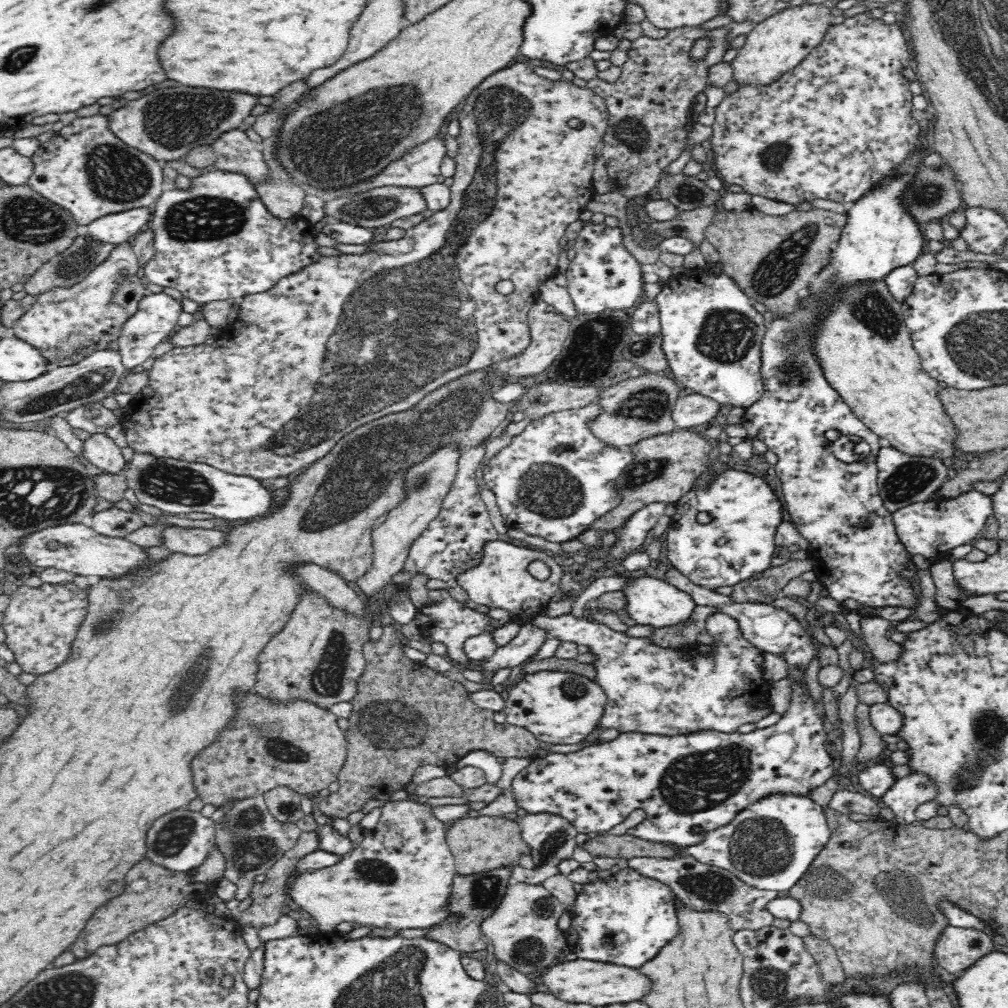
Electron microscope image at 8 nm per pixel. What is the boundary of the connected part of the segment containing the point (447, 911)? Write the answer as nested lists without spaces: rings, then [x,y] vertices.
[[[386,799],[378,823],[363,833],[363,841],[332,866],[299,874],[292,884],[291,898],[303,910],[316,918],[320,930],[332,930],[340,922],[354,922],[354,926],[371,925],[376,928],[427,928],[444,924],[452,916],[453,878],[457,874],[454,855],[445,839],[444,822],[433,813],[434,806],[416,800],[391,802]]]

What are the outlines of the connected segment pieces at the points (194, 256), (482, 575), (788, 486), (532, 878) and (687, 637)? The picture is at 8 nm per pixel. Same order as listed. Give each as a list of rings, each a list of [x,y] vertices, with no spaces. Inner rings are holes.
[[[209,169],[204,170],[202,175],[195,177],[191,180],[190,186],[186,189],[174,189],[168,190],[162,193],[162,196],[158,198],[158,202],[153,207],[154,218],[148,228],[154,231],[154,249],[153,256],[150,257],[146,266],[144,266],[145,281],[160,285],[162,287],[170,287],[179,290],[184,298],[189,298],[194,302],[198,302],[200,305],[208,302],[214,302],[216,300],[228,300],[228,298],[234,298],[237,301],[243,297],[266,292],[277,285],[282,278],[290,277],[294,274],[301,273],[302,270],[309,269],[310,266],[316,264],[316,262],[322,260],[324,255],[320,255],[318,252],[318,244],[316,244],[316,236],[318,232],[315,230],[315,226],[310,225],[308,220],[300,216],[293,218],[282,219],[274,217],[266,205],[262,203],[262,199],[256,189],[256,182],[253,182],[252,178],[249,178],[248,174],[242,174],[241,171],[230,170],[218,170]]]
[[[491,539],[482,546],[482,558],[479,559],[478,566],[464,570],[455,580],[468,593],[472,606],[484,604],[488,608],[504,608],[510,612],[511,622],[526,624],[538,614],[544,614],[544,609],[550,604],[552,596],[560,590],[561,577],[560,562],[556,562],[546,551],[530,546],[516,546],[514,541]],[[533,560],[542,560],[551,568],[548,579],[538,580],[530,574],[528,564]]]
[[[911,174],[891,175],[882,179],[864,197],[859,198],[847,212],[848,222],[844,225],[840,241],[827,257],[819,274],[800,295],[798,305],[792,314],[774,320],[766,328],[761,345],[760,374],[764,385],[762,396],[745,409],[742,423],[747,436],[752,440],[758,438],[767,446],[767,450],[778,456],[775,471],[782,481],[785,509],[788,510],[793,523],[809,542],[813,554],[814,569],[811,577],[820,581],[829,592],[829,596],[840,603],[847,612],[855,612],[862,608],[884,608],[884,606],[902,606],[914,610],[920,606],[920,589],[913,578],[904,578],[897,572],[902,572],[912,554],[906,550],[900,540],[893,513],[883,503],[878,489],[877,456],[884,442],[872,432],[848,406],[841,394],[830,386],[825,377],[824,366],[817,358],[818,332],[814,326],[818,320],[824,320],[830,313],[828,306],[832,300],[840,298],[844,301],[848,289],[858,285],[877,285],[885,280],[894,270],[913,265],[922,254],[923,236],[918,224],[911,219],[899,200],[906,184],[910,182]],[[826,430],[838,430],[842,436],[856,434],[870,445],[870,452],[862,462],[845,463],[838,460],[832,451],[832,441],[824,437]]]
[[[526,813],[524,818],[518,820],[518,824],[521,829],[522,840],[530,848],[530,854],[533,858],[533,868],[513,867],[512,874],[510,874],[510,885],[516,883],[542,885],[544,880],[559,873],[559,862],[571,858],[574,848],[579,846],[578,842],[576,842],[576,836],[579,833],[568,820],[550,813]]]
[[[696,605],[684,622],[656,629],[649,638],[651,642],[658,642],[666,647],[684,647],[695,644],[698,633],[704,631],[707,618],[718,611],[722,610],[710,605]]]

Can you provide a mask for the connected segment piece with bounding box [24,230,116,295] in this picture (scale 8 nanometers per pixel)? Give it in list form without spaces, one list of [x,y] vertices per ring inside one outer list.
[[[83,230],[72,246],[54,255],[24,284],[27,294],[39,295],[54,286],[72,286],[102,265],[116,245],[92,239]]]

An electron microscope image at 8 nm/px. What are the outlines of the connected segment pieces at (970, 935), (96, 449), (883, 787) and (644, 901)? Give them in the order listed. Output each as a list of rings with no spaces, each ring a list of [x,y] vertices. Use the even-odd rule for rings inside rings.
[[[948,925],[937,942],[937,964],[949,973],[961,973],[996,951],[993,938],[970,928]]]
[[[106,433],[90,435],[83,441],[82,455],[104,473],[118,475],[126,468],[121,448]]]
[[[881,757],[870,766],[862,769],[857,776],[859,785],[871,797],[876,798],[880,804],[884,803],[886,791],[890,790],[897,780],[892,774],[892,767],[893,765],[890,764],[889,760]]]
[[[630,866],[620,869],[608,880],[586,883],[577,894],[571,925],[564,932],[569,949],[578,958],[588,958],[588,961],[640,968],[680,934],[680,912],[676,912],[676,908],[682,904],[678,904],[680,900],[676,896],[666,884]],[[608,942],[612,942],[610,948]]]

